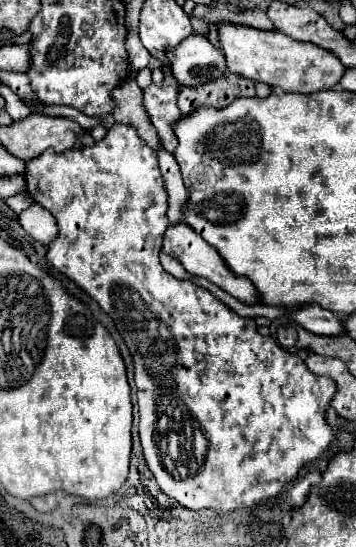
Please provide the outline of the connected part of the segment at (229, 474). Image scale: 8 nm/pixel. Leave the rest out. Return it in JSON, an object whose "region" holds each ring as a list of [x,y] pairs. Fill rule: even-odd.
{"region":[[[115,123],[109,127],[107,135],[101,141],[95,141],[91,147],[79,147],[79,149],[67,149],[65,153],[55,153],[53,149],[47,149],[39,157],[31,159],[25,163],[25,181],[27,181],[27,191],[33,197],[35,203],[43,205],[57,221],[59,233],[57,237],[49,243],[47,247],[47,261],[57,267],[63,275],[67,275],[71,281],[75,281],[87,295],[91,295],[101,309],[113,317],[117,331],[121,333],[123,341],[127,343],[133,361],[135,361],[135,385],[137,385],[137,399],[139,399],[139,437],[141,437],[141,447],[143,455],[147,461],[147,467],[151,469],[153,477],[157,479],[161,491],[181,503],[183,507],[191,511],[201,511],[201,509],[211,509],[217,513],[227,513],[239,507],[253,507],[257,503],[263,503],[271,497],[275,497],[283,485],[297,475],[303,463],[313,461],[329,447],[333,441],[333,433],[329,425],[325,423],[325,407],[335,395],[335,385],[331,377],[317,377],[311,373],[305,363],[299,359],[299,355],[285,351],[279,347],[279,343],[273,337],[263,337],[257,333],[255,321],[251,317],[241,317],[235,311],[231,311],[227,305],[223,305],[215,295],[211,295],[207,289],[195,285],[193,281],[181,281],[169,275],[159,261],[161,253],[161,237],[165,229],[169,227],[167,221],[167,189],[163,183],[163,175],[157,165],[157,151],[151,149],[131,125],[121,125]],[[193,425],[195,431],[199,429],[201,435],[205,437],[205,447],[197,447],[193,443]]]}

